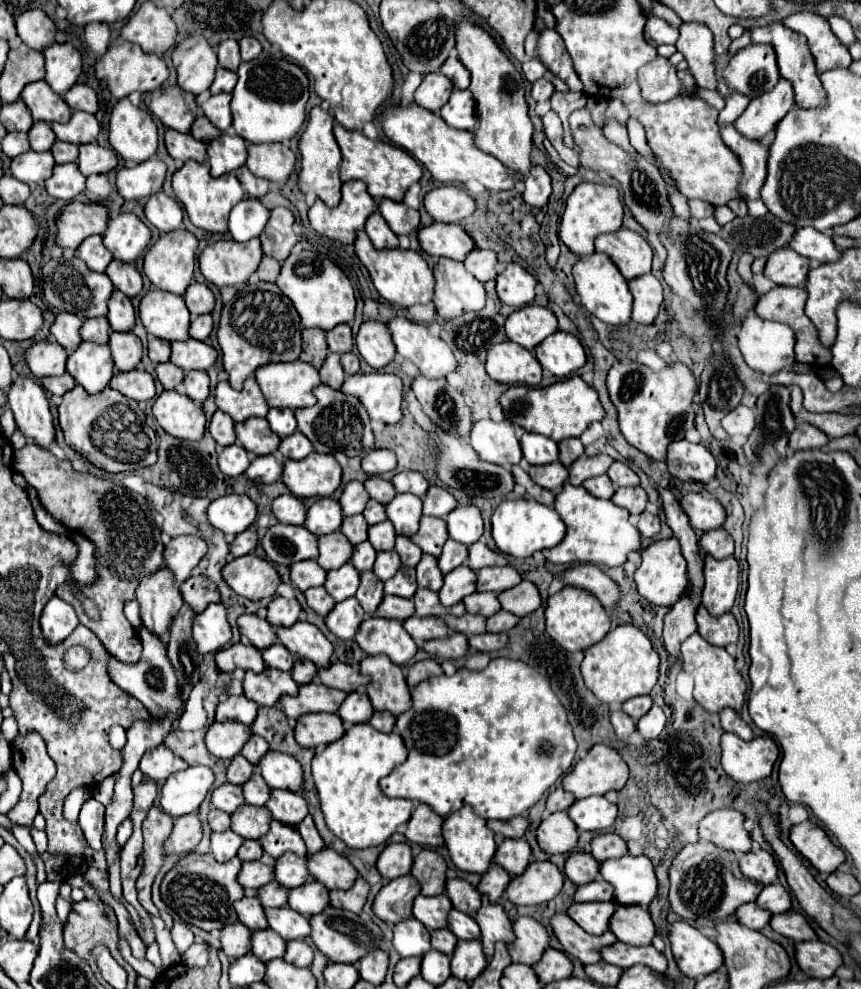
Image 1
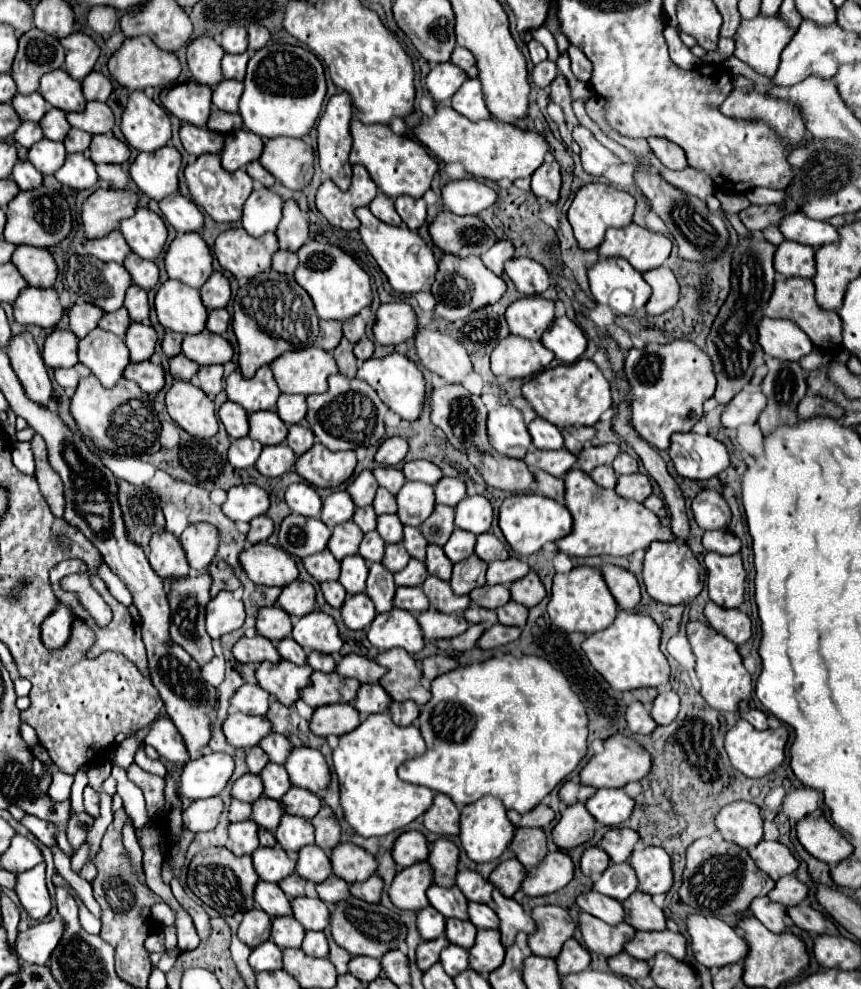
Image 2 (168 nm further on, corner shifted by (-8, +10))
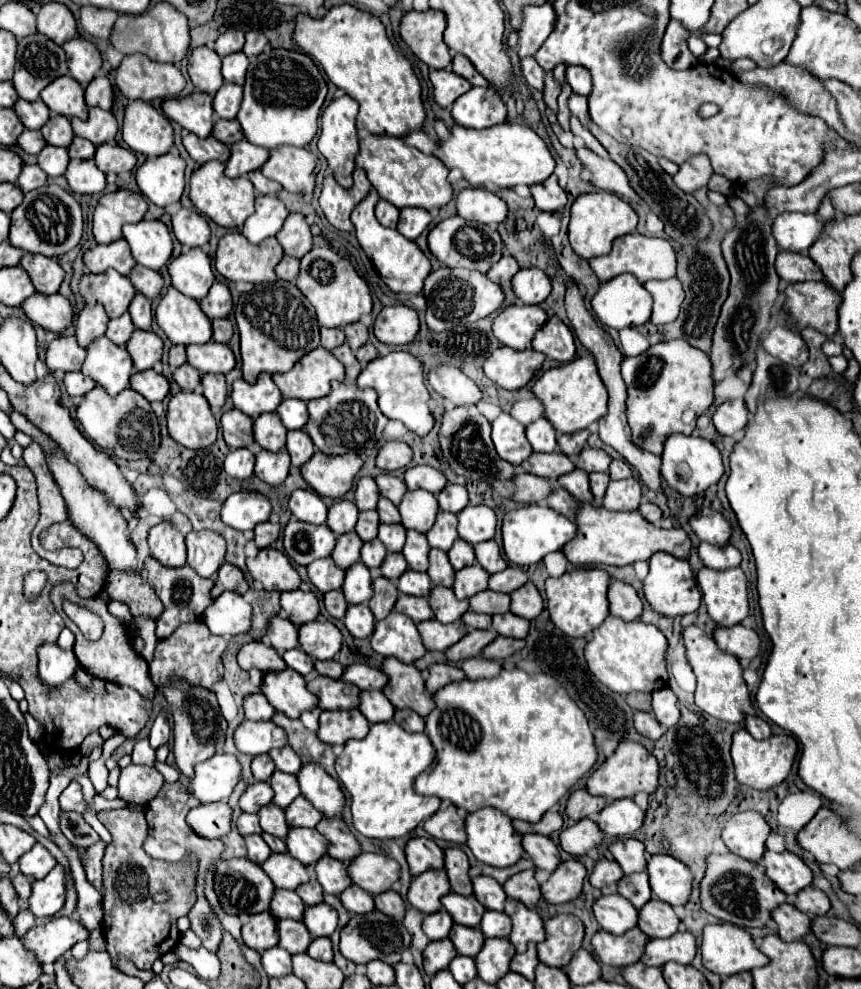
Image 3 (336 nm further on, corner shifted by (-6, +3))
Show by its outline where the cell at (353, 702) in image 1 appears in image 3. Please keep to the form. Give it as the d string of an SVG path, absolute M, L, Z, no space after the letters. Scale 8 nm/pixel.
M365 690L359 696L359 710L361 714L373 722L389 722L393 718L395 708L379 690Z

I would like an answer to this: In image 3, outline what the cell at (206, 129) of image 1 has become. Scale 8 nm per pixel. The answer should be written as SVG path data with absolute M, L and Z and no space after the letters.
M217 120L215 126L213 126L213 132L211 132L213 138L221 140L223 144L231 146L235 142L239 142L243 138L243 130L241 130L241 124L237 120Z

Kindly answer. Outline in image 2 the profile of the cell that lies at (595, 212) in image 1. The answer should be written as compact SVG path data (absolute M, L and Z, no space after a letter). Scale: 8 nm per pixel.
M589 183L577 191L567 217L569 217L569 223L573 227L579 247L597 249L605 239L605 231L609 227L627 227L631 223L633 213L635 213L635 197L605 183Z

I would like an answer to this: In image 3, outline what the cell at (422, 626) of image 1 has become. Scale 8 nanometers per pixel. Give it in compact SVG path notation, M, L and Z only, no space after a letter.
M431 618L431 620L417 624L417 628L423 638L425 648L439 650L439 652L447 650L449 646L453 646L455 642L459 642L467 634L467 626L461 620L451 622L451 624L441 624L439 620Z

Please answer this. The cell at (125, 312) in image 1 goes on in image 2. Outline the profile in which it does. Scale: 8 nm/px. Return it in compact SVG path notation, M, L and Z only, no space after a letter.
M131 285L127 289L127 297L125 297L125 309L129 311L131 321L143 323L149 319L149 301L147 301L147 291L143 291L137 285Z

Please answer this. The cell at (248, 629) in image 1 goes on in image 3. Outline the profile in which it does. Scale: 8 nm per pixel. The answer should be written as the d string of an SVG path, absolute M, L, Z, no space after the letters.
M273 616L273 620L269 620L265 636L279 654L287 652L289 648L297 648L297 644L299 644L295 626L283 616Z

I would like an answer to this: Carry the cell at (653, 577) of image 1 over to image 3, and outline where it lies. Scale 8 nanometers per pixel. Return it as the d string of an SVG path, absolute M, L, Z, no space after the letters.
M655 552L649 558L649 574L643 580L643 592L651 608L665 616L685 616L689 612L695 612L701 604L701 592L693 580L689 562L675 558L667 552Z

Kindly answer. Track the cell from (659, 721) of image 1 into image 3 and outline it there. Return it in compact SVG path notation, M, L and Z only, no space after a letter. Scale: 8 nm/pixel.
M671 688L653 692L653 714L663 728L671 728L677 724L679 706L677 706L677 696L671 692Z

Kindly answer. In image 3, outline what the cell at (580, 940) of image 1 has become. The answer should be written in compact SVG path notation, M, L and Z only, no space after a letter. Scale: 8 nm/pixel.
M631 928L629 932L621 936L613 936L611 932L597 930L591 944L593 944L597 958L603 964L623 968L623 966L639 962L647 940L649 938L639 928Z

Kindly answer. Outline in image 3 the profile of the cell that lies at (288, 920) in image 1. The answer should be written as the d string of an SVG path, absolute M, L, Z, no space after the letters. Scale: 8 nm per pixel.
M315 904L305 908L303 924L311 932L311 936L331 936L337 928L337 912L327 904Z

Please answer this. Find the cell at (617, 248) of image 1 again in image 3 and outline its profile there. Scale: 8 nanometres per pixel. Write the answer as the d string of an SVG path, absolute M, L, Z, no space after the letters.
M631 232L631 234L615 238L613 250L605 256L597 256L597 258L589 260L589 264L601 282L615 278L617 274L623 274L623 272L633 274L641 284L645 284L651 278L665 280L665 278L675 276L675 252L673 252L671 244L663 238L649 238L649 236L643 236L639 232Z

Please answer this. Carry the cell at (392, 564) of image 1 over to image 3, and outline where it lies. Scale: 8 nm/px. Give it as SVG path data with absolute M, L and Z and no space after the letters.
M387 554L387 558L381 564L381 574L389 580L397 580L407 570L407 562L403 554Z

